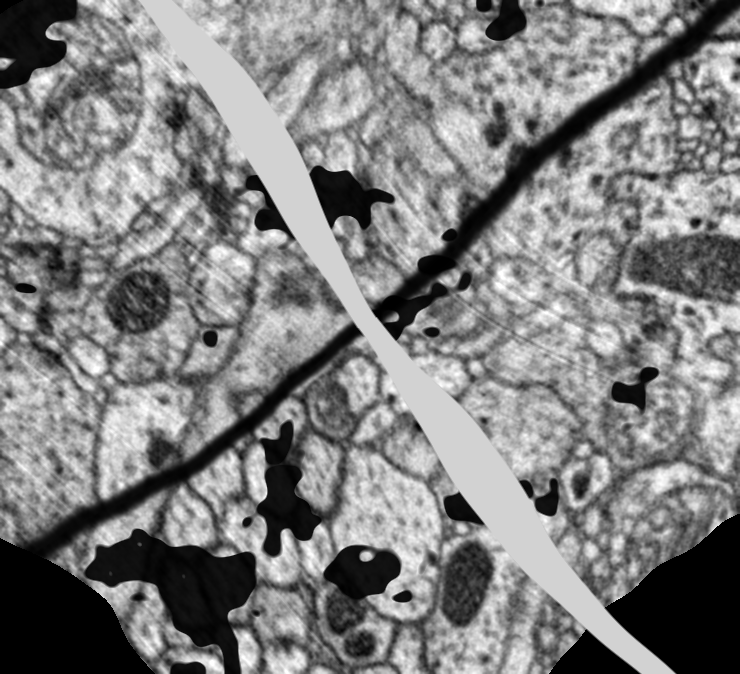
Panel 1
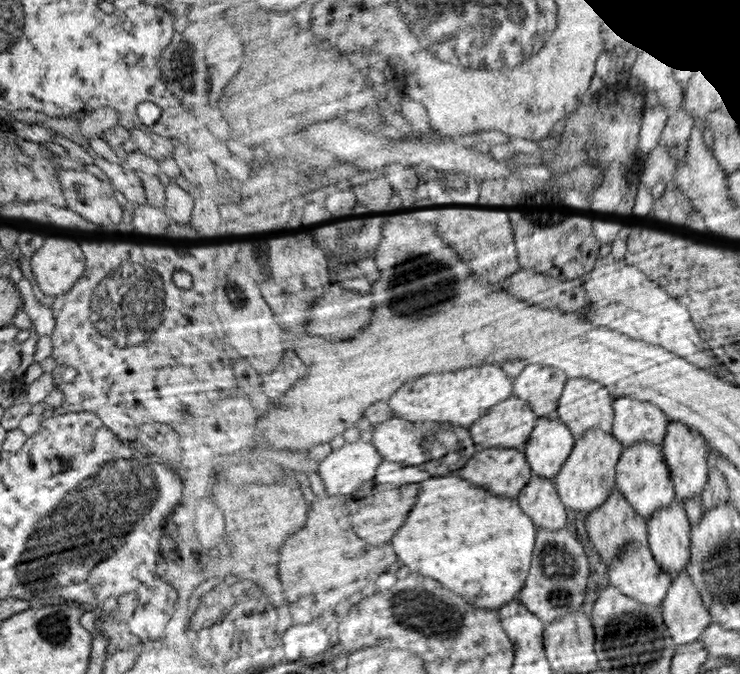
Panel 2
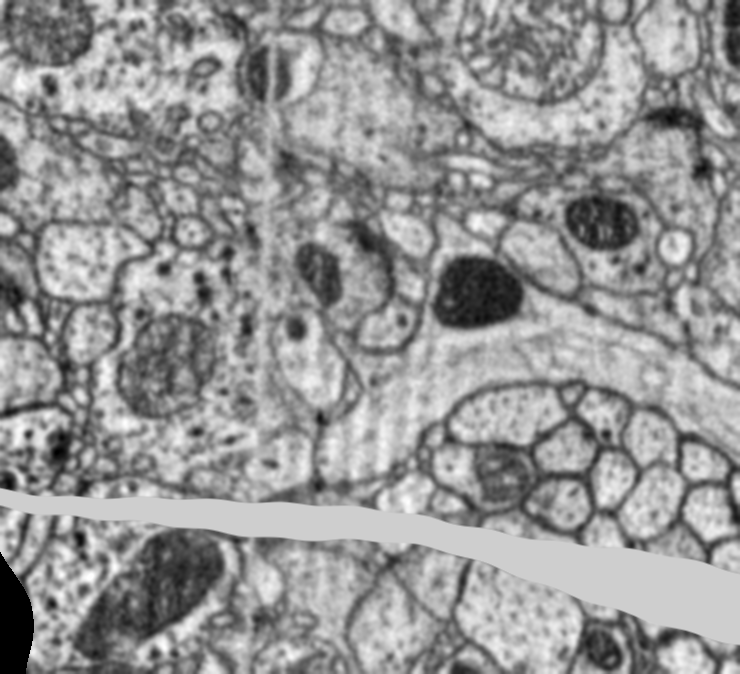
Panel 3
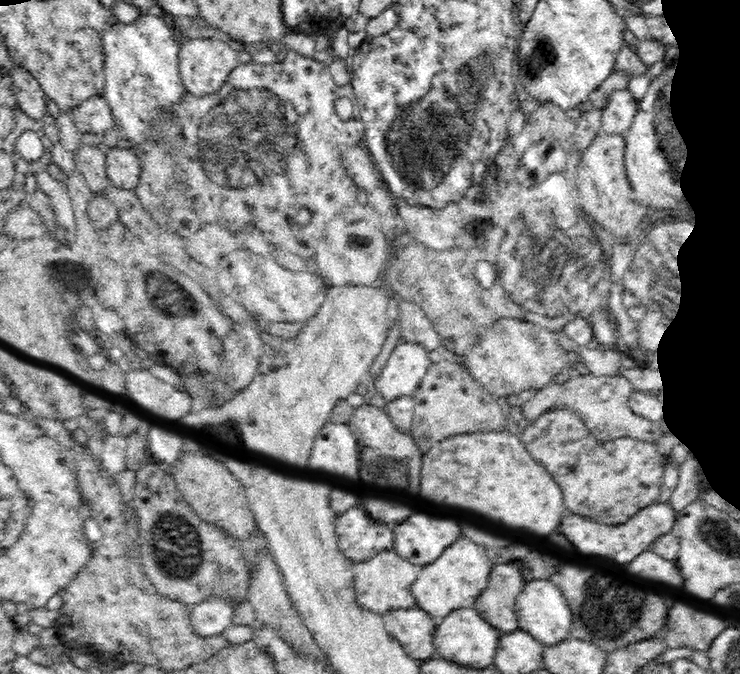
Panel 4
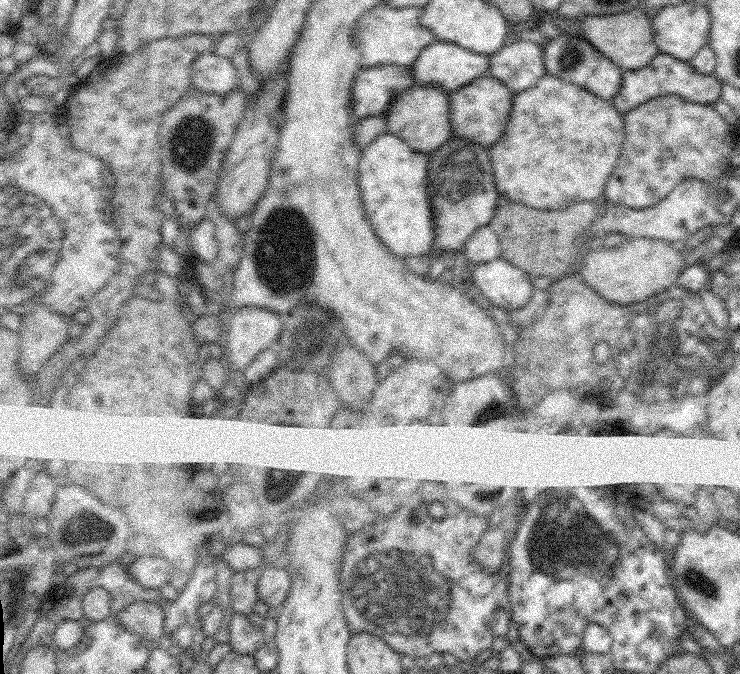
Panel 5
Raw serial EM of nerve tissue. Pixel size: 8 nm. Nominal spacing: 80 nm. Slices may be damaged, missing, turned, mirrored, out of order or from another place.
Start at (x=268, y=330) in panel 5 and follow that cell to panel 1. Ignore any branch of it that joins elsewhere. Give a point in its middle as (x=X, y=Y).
(x=339, y=165)

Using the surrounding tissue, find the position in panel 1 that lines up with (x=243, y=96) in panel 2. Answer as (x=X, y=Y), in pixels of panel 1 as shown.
(x=326, y=8)

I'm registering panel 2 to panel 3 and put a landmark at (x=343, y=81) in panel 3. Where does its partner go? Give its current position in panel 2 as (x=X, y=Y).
(x=272, y=61)

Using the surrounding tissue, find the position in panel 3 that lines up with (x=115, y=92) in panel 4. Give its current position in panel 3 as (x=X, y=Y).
(x=114, y=233)

